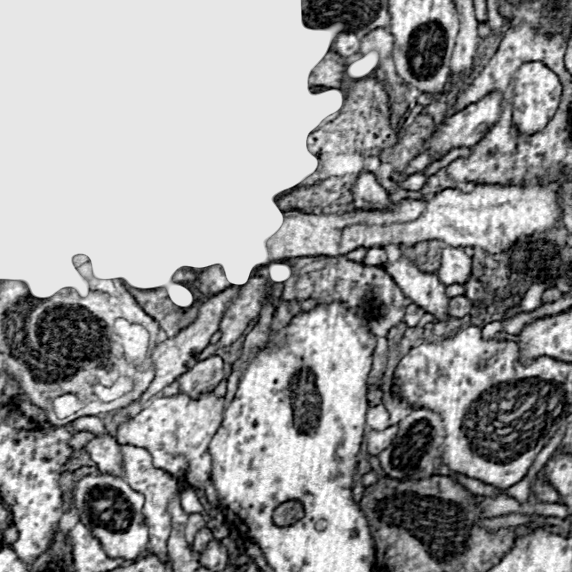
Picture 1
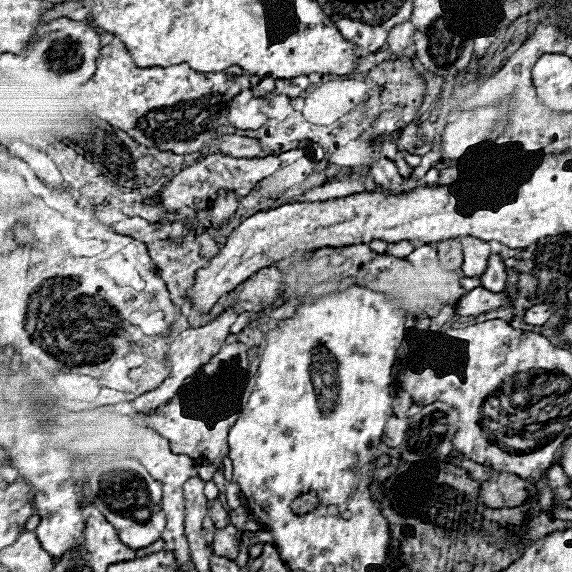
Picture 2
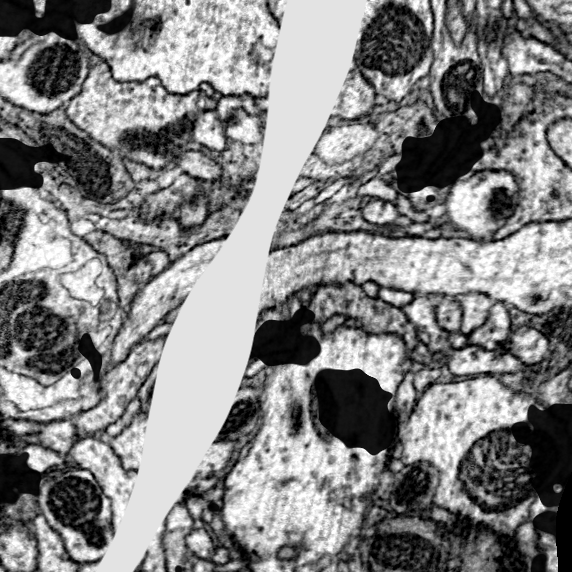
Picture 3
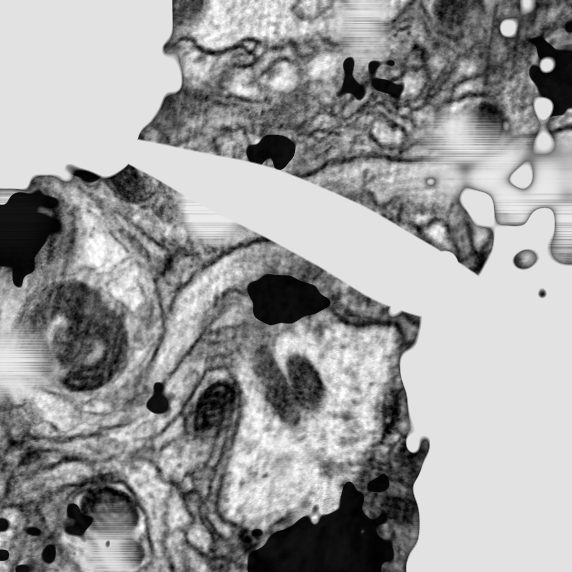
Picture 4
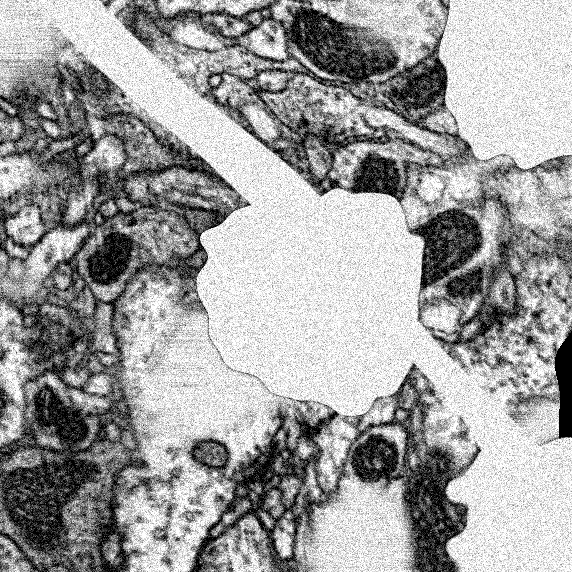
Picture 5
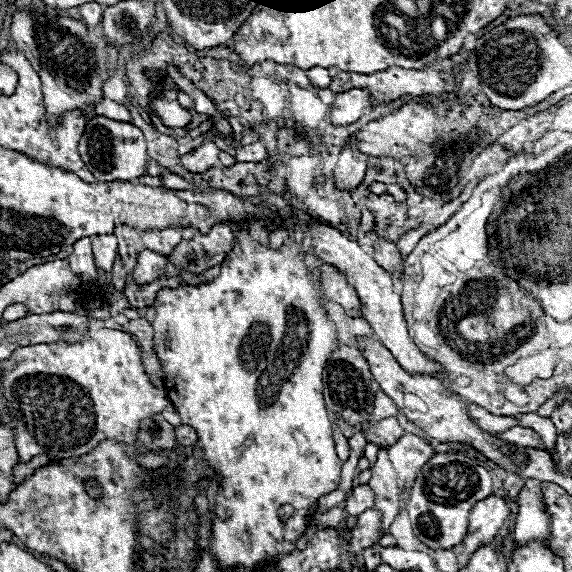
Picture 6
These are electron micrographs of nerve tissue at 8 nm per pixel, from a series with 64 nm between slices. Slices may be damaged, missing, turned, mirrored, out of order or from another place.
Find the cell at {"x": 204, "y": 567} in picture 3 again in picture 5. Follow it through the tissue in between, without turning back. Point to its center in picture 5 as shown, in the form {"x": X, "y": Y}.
{"x": 272, "y": 503}

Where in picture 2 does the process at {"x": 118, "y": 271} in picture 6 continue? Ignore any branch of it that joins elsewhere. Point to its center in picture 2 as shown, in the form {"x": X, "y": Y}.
{"x": 449, "y": 252}

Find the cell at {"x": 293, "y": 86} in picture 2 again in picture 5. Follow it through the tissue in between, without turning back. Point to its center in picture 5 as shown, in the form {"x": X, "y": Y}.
{"x": 226, "y": 26}

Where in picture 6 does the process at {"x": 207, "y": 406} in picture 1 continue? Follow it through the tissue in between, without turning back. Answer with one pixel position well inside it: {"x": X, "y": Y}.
{"x": 387, "y": 432}

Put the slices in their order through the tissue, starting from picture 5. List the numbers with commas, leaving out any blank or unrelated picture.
5, 1, 2, 3, 4, 6

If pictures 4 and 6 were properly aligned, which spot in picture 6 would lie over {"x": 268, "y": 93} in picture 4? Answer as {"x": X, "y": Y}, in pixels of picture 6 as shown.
{"x": 314, "y": 120}

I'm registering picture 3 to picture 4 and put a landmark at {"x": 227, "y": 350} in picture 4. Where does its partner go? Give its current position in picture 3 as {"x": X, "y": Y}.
{"x": 253, "y": 371}

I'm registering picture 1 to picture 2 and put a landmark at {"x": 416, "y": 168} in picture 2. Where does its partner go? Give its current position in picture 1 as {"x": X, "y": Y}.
{"x": 393, "y": 178}

